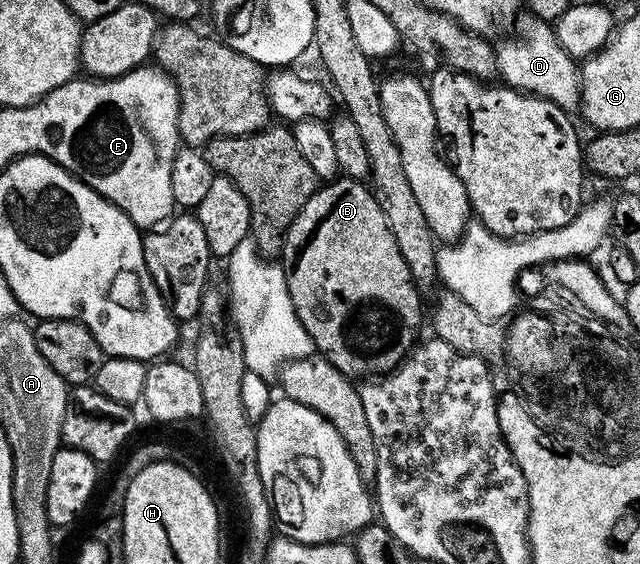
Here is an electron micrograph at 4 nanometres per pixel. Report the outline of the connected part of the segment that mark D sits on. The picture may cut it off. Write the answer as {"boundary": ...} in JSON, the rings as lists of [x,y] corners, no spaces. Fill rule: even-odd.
{"boundary":[[[522,17],[517,20],[515,30],[520,35],[501,38],[500,43],[495,44],[499,78],[504,78],[501,80],[507,86],[518,91],[554,101],[554,105],[566,113],[575,112],[580,106],[580,67],[577,60],[560,47],[555,30],[541,19]]]}

